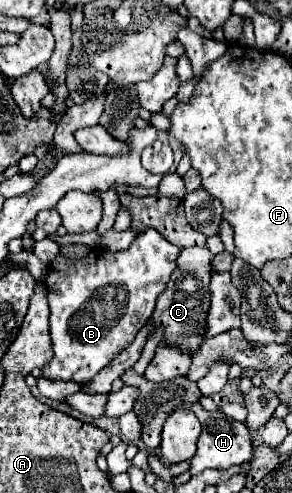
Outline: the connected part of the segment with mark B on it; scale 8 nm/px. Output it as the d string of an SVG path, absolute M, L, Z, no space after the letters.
M154 230L142 232L126 250L120 252L108 252L98 250L96 254L90 254L82 260L66 258L62 252L50 262L50 270L46 276L46 288L48 288L48 304L50 304L50 334L52 334L52 346L54 356L52 360L42 368L44 378L50 380L72 380L78 384L84 384L92 380L106 364L112 362L114 356L118 356L138 334L138 330L146 324L146 320L154 312L154 304L158 294L166 288L166 282L176 266L180 248L170 244L162 234Z

